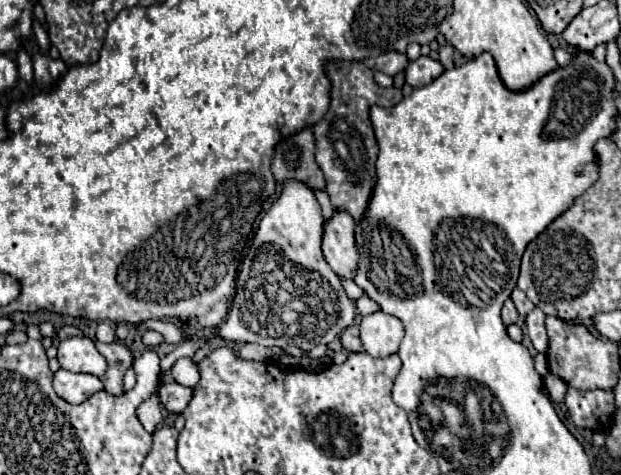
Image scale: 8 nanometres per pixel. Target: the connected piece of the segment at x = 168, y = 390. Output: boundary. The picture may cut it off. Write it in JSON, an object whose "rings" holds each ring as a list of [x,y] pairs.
{"rings":[[[163,382],[159,390],[161,404],[169,414],[181,414],[187,408],[187,402],[191,398],[191,390],[187,386],[181,386],[177,382]]]}

